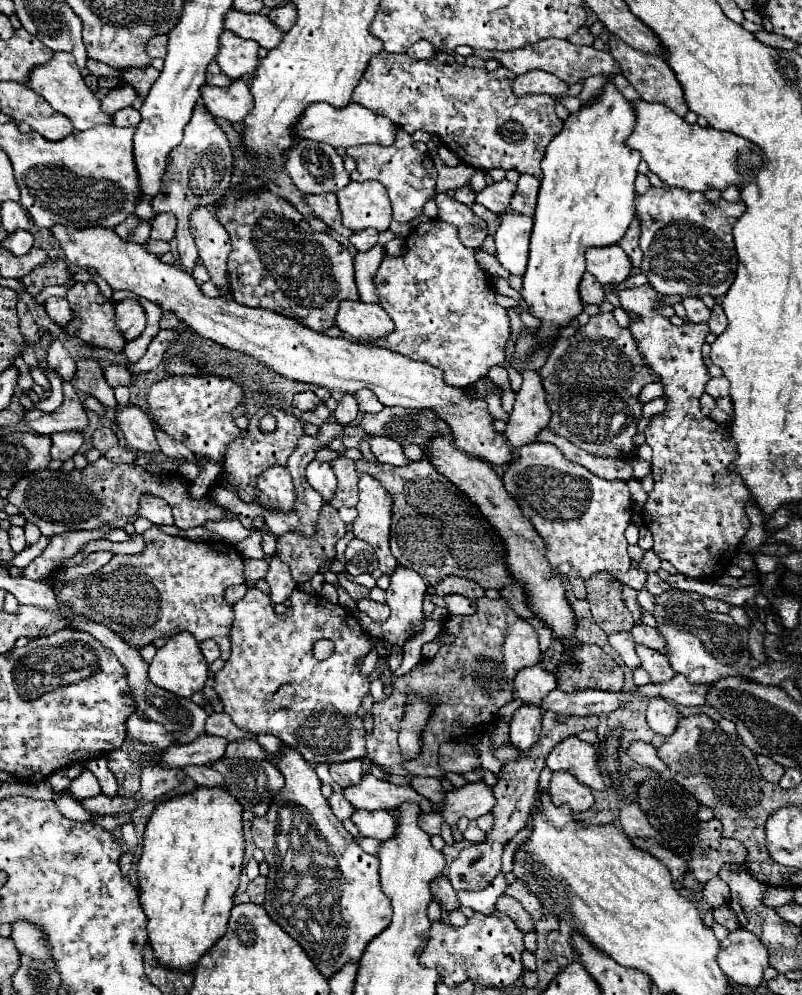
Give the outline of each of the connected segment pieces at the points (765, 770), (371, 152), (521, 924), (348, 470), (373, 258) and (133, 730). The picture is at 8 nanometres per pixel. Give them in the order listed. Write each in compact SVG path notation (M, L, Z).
M764 755L758 757L758 767L762 771L762 777L766 781L770 781L770 783L778 783L782 779L782 775L784 775L784 767L780 767L776 761L772 761L772 759L764 757Z
M402 129L396 131L396 143L392 143L392 147L360 145L360 147L350 147L346 151L356 161L356 171L350 175L352 179L356 179L356 181L374 179L386 187L386 191L390 195L390 203L392 203L392 219L394 221L406 223L406 221L412 221L422 215L424 203L434 197L438 171L432 165L432 157L426 153L420 153L414 147L414 139L410 133L406 133Z
M502 895L502 897L498 899L496 909L498 909L500 913L508 915L508 917L518 925L520 931L526 933L526 931L532 931L532 929L534 929L534 923L532 923L530 915L522 909L522 905L520 905L516 899L512 899L512 897L508 897L508 895Z
M348 461L348 465L340 465L338 471L338 491L332 499L336 509L354 507L358 503L358 471L356 461Z
M376 245L374 249L368 249L366 253L358 253L354 257L354 275L356 275L356 287L360 293L360 301L378 303L372 279L376 275L382 255L384 255L384 247Z
M132 713L130 719L126 719L126 735L132 741L140 741L144 745L150 745L154 749L166 749L168 745L174 743L174 739L164 731L162 725L148 721L140 717L138 713Z

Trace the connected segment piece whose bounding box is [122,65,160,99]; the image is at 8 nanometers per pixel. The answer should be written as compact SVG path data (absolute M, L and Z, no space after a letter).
M152 65L150 67L142 67L142 69L132 69L132 71L124 71L122 73L122 79L126 83L130 83L132 87L136 87L136 93L140 99L144 99L144 95L148 95L152 83L158 79L160 71L154 69Z

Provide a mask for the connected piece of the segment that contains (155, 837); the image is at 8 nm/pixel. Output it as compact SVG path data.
M196 787L192 793L158 803L148 819L142 857L138 861L140 905L148 917L148 941L154 947L156 959L170 969L190 971L226 933L245 861L242 812L243 807L224 787Z

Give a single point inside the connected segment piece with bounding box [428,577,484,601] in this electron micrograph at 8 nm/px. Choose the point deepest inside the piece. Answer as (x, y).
(464, 587)

